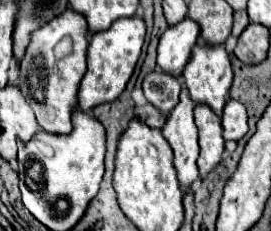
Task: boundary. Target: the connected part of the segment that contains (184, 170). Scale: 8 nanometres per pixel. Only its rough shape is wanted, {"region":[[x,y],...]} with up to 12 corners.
{"region":[[183,83],[179,103],[163,125],[175,153],[181,189],[191,189],[197,171],[195,103]]}

